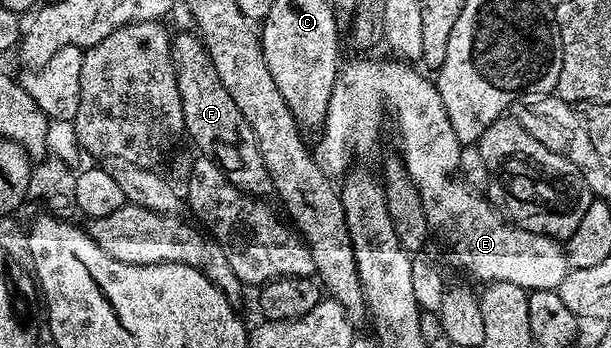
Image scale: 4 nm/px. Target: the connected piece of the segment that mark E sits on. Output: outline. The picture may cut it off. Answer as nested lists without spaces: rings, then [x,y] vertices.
[[[352,60],[341,67],[332,93],[330,104],[319,133],[320,141],[314,144],[314,155],[318,166],[329,178],[340,178],[349,171],[352,151],[364,156],[376,148],[380,140],[380,127],[384,124],[384,108],[396,119],[396,128],[400,131],[399,155],[404,161],[404,169],[410,174],[414,186],[420,195],[420,201],[426,212],[428,227],[456,255],[456,260],[476,280],[484,280],[485,285],[494,282],[514,282],[514,286],[527,288],[529,292],[538,290],[556,290],[570,270],[568,255],[557,241],[530,230],[522,230],[515,224],[509,224],[481,193],[473,191],[458,175],[460,172],[460,140],[450,126],[446,106],[442,106],[442,96],[438,94],[435,83],[423,76],[423,71],[415,72],[415,67],[388,60]]]

